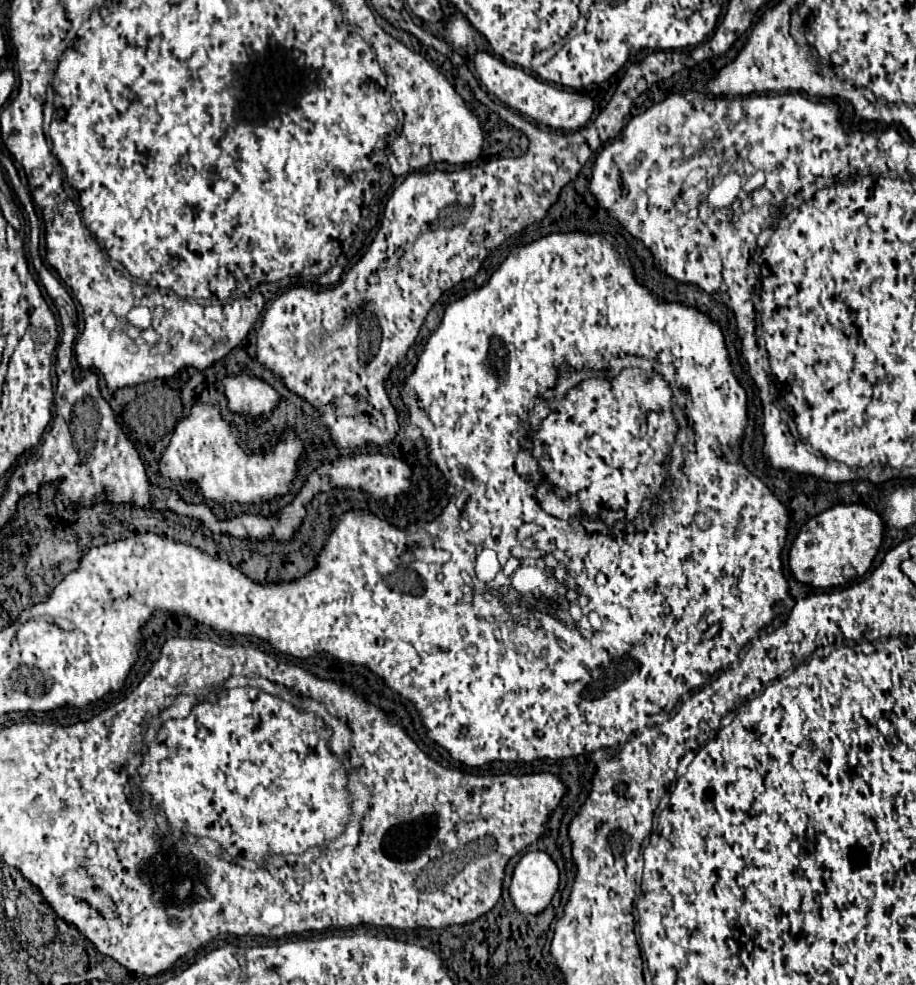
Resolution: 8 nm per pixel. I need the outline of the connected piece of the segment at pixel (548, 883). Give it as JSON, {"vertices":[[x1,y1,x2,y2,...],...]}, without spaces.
{"vertices":[[525,852,517,862,509,896,521,914,539,914,549,904,559,886,557,864,545,852]]}

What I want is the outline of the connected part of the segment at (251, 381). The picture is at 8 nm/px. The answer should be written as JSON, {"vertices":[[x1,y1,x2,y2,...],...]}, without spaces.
{"vertices":[[245,372,239,376,227,376,221,382,219,390,225,392,231,410,251,414,255,418,259,418,259,414,269,412,279,402,279,394,269,384]]}

